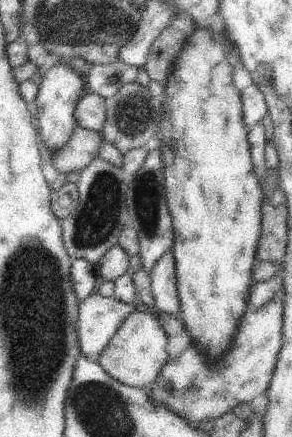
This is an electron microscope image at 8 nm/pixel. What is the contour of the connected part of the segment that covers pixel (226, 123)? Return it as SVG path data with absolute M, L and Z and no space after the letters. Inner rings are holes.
M197 26L184 41L180 52L174 55L172 70L166 77L162 114L156 133L163 159L165 199L174 227L172 250L181 300L180 317L191 331L193 341L202 347L212 362L230 345L237 321L245 311L262 226L261 203L267 198L247 143L249 129L245 133L241 92L233 86L229 47L234 43L225 30L219 35L221 41L215 41L215 33L211 29Z

